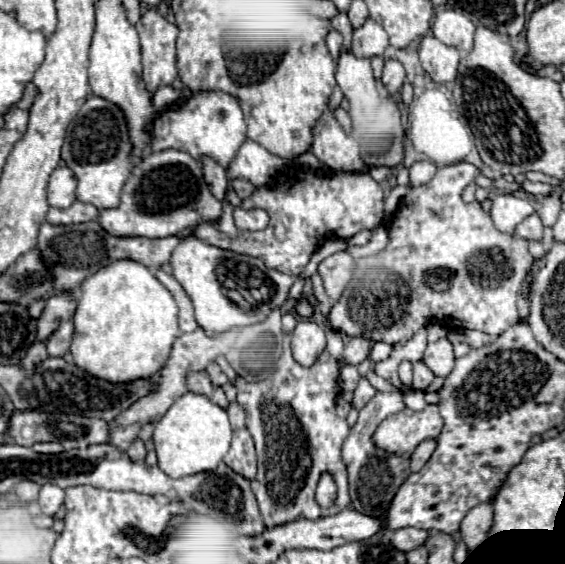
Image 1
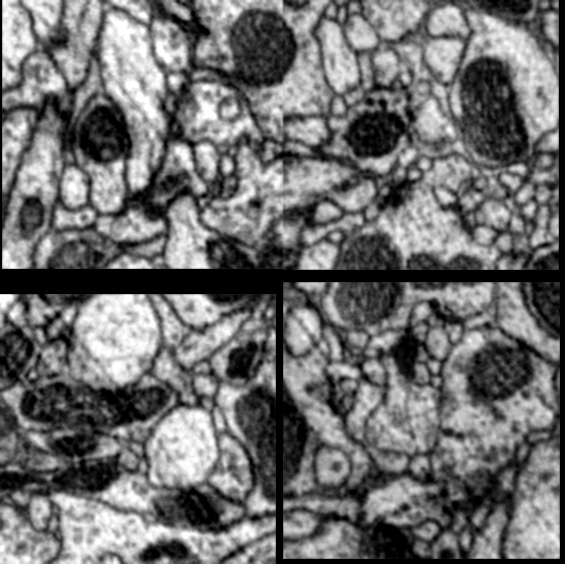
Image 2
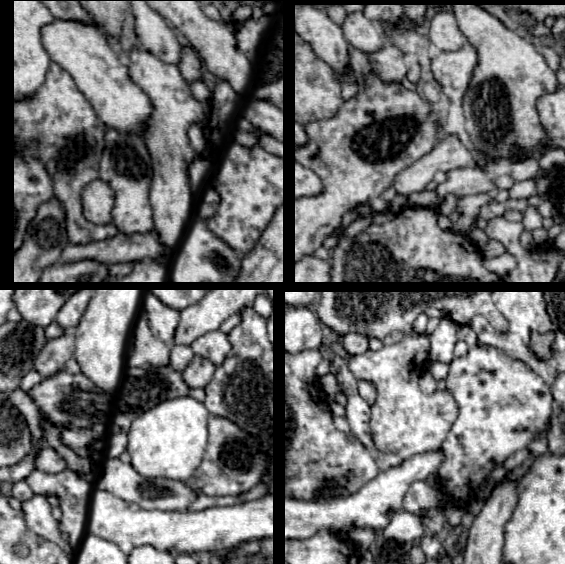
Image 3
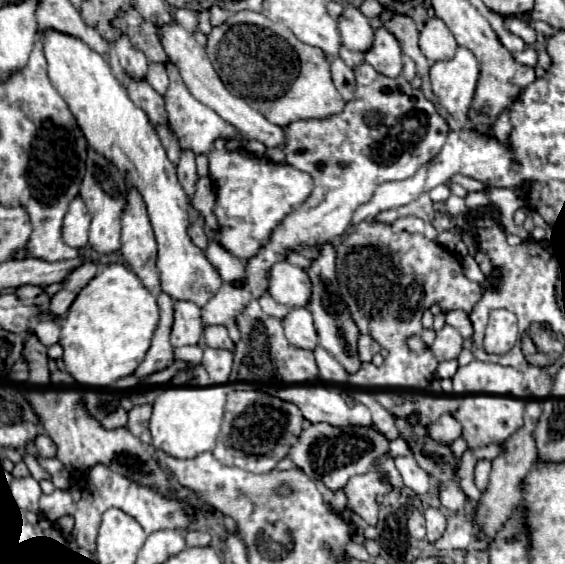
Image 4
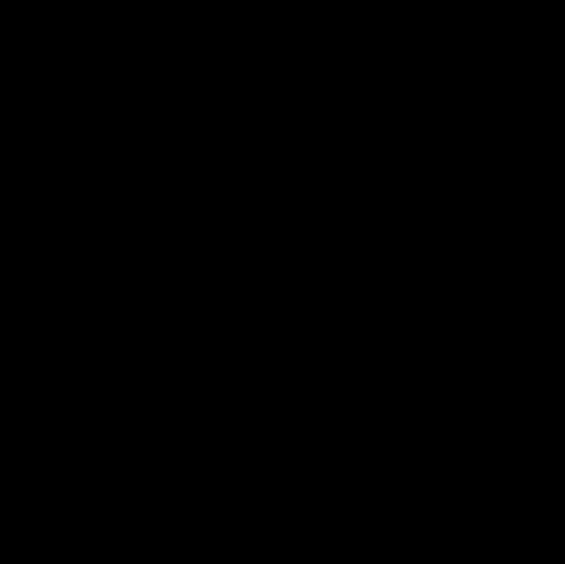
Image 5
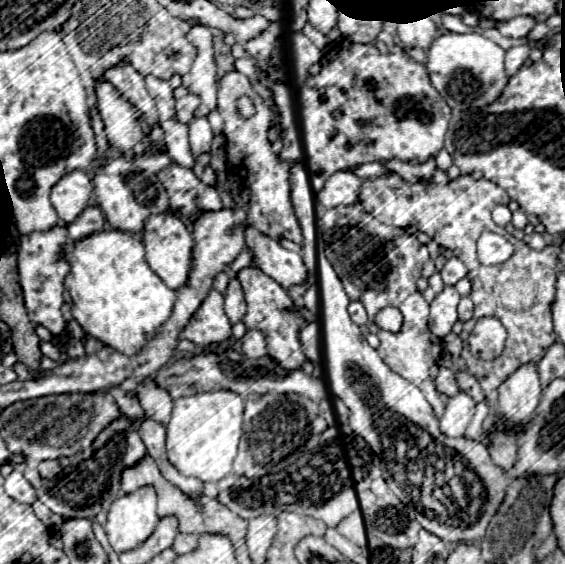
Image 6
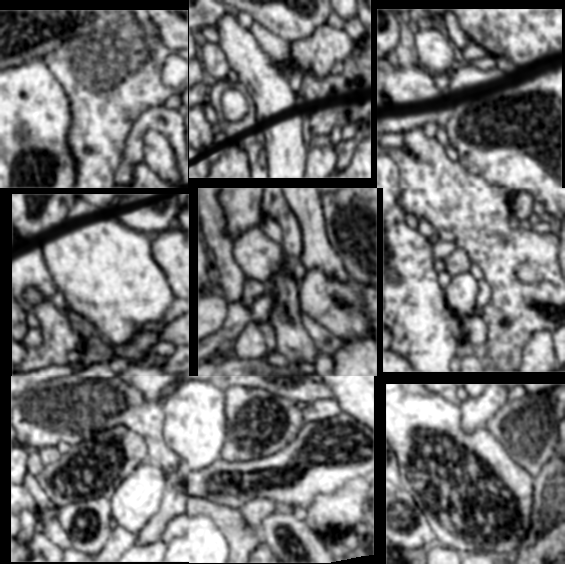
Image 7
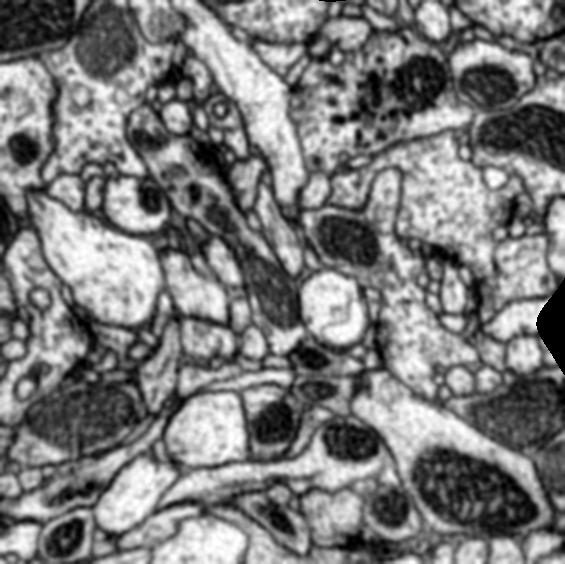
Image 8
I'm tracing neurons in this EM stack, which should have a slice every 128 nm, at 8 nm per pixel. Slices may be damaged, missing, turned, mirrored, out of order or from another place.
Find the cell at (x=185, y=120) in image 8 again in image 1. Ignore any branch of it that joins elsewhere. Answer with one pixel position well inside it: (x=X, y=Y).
(x=216, y=176)

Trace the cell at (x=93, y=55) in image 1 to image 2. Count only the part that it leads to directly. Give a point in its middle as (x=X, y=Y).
(x=132, y=78)

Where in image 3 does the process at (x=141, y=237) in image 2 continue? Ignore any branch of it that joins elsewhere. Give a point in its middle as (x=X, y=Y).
(x=125, y=248)

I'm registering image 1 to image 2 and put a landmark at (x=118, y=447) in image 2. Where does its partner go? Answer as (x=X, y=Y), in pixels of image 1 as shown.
(x=127, y=431)

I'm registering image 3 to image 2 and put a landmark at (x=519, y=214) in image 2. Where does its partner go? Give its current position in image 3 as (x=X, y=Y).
(x=537, y=226)

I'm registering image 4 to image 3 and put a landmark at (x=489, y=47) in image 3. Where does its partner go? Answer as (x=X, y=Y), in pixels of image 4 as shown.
(x=482, y=53)

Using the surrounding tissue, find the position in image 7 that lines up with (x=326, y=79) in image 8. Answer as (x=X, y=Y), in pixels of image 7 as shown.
(x=324, y=85)

